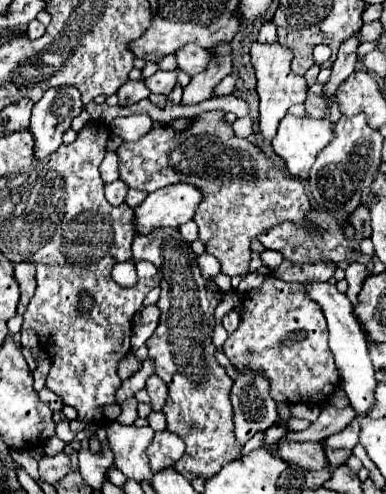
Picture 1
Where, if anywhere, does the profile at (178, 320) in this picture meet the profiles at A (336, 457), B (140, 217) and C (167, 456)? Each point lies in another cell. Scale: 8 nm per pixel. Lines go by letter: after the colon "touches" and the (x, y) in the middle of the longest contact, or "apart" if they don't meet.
A: apart
B: touches (156, 229)
C: touches (182, 440)

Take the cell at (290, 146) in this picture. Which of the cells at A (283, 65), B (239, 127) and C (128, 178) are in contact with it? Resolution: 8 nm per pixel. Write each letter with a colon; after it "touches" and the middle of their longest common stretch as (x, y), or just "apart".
A: touches (277, 126)
B: apart
C: touches (297, 178)

